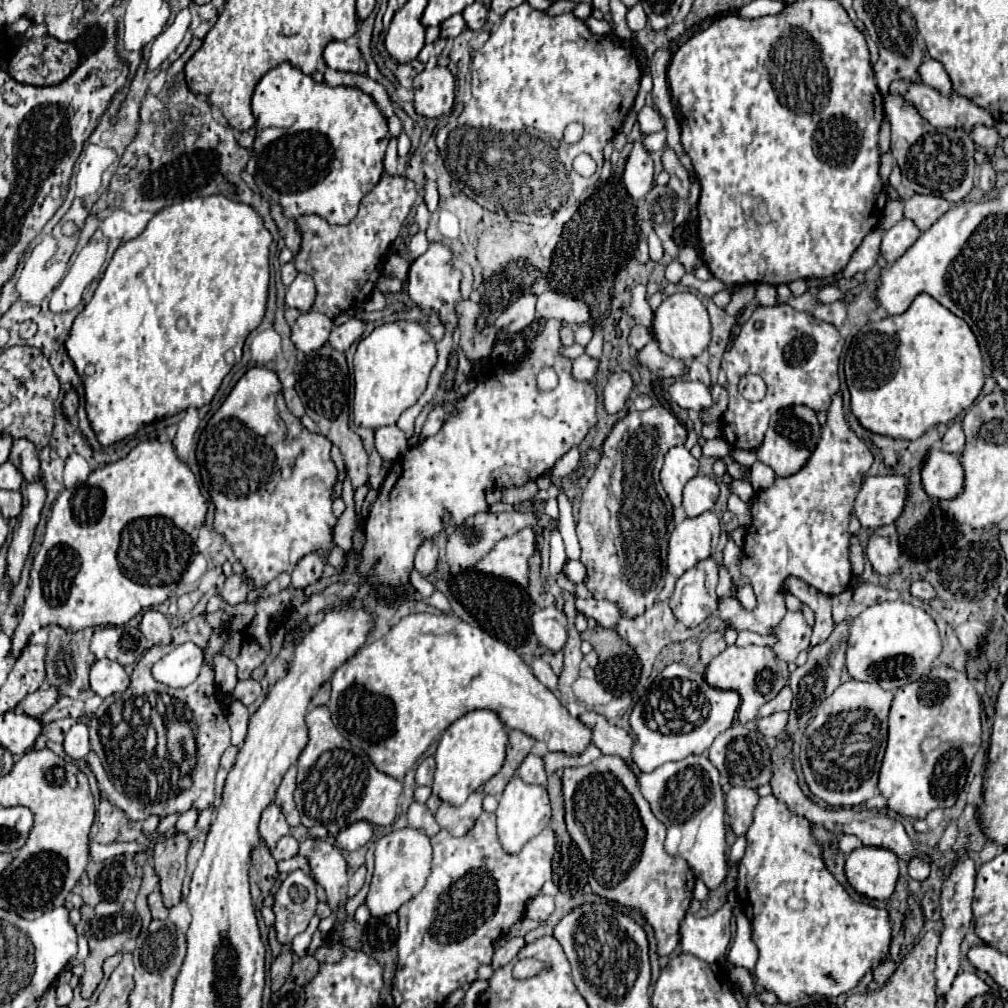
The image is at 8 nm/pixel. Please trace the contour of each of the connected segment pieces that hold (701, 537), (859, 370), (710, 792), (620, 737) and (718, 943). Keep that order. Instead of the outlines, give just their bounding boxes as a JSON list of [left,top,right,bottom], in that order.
[[668,512,720,576],[844,294,984,440],[640,754,728,890],[580,712,632,764],[680,892,736,962]]

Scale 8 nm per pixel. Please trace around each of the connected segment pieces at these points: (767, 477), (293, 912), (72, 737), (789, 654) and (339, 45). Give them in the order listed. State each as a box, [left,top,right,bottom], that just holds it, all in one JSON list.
[[750,462,774,488],[274,870,316,944],[64,722,90,760],[772,612,812,662],[324,42,360,72]]

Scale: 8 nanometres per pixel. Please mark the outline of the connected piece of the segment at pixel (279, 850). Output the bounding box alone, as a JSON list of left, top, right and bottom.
[272,836,298,862]

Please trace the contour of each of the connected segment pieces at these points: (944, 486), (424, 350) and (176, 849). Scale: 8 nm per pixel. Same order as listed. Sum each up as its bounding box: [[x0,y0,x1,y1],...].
[[922,448,964,500],[354,320,436,428],[152,832,190,908]]

